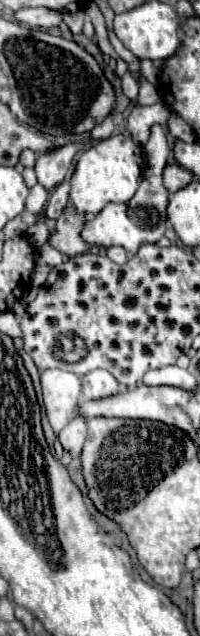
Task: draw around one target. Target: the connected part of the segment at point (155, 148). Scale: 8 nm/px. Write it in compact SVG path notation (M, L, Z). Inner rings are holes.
M156 125L152 127L152 135L148 145L144 147L146 155L146 169L144 169L144 179L136 191L136 195L128 203L108 203L94 221L84 223L84 229L80 237L92 245L92 247L112 247L120 245L128 249L130 253L136 253L140 245L144 243L156 243L164 231L166 231L166 205L168 205L168 191L162 185L162 169L168 163L170 147L166 141L166 131L164 127Z

